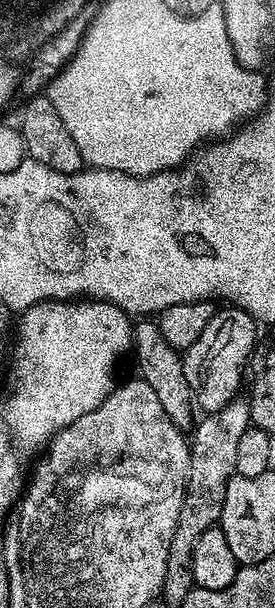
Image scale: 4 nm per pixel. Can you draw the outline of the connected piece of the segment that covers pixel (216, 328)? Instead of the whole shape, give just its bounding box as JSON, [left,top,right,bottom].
[183,305,259,413]

